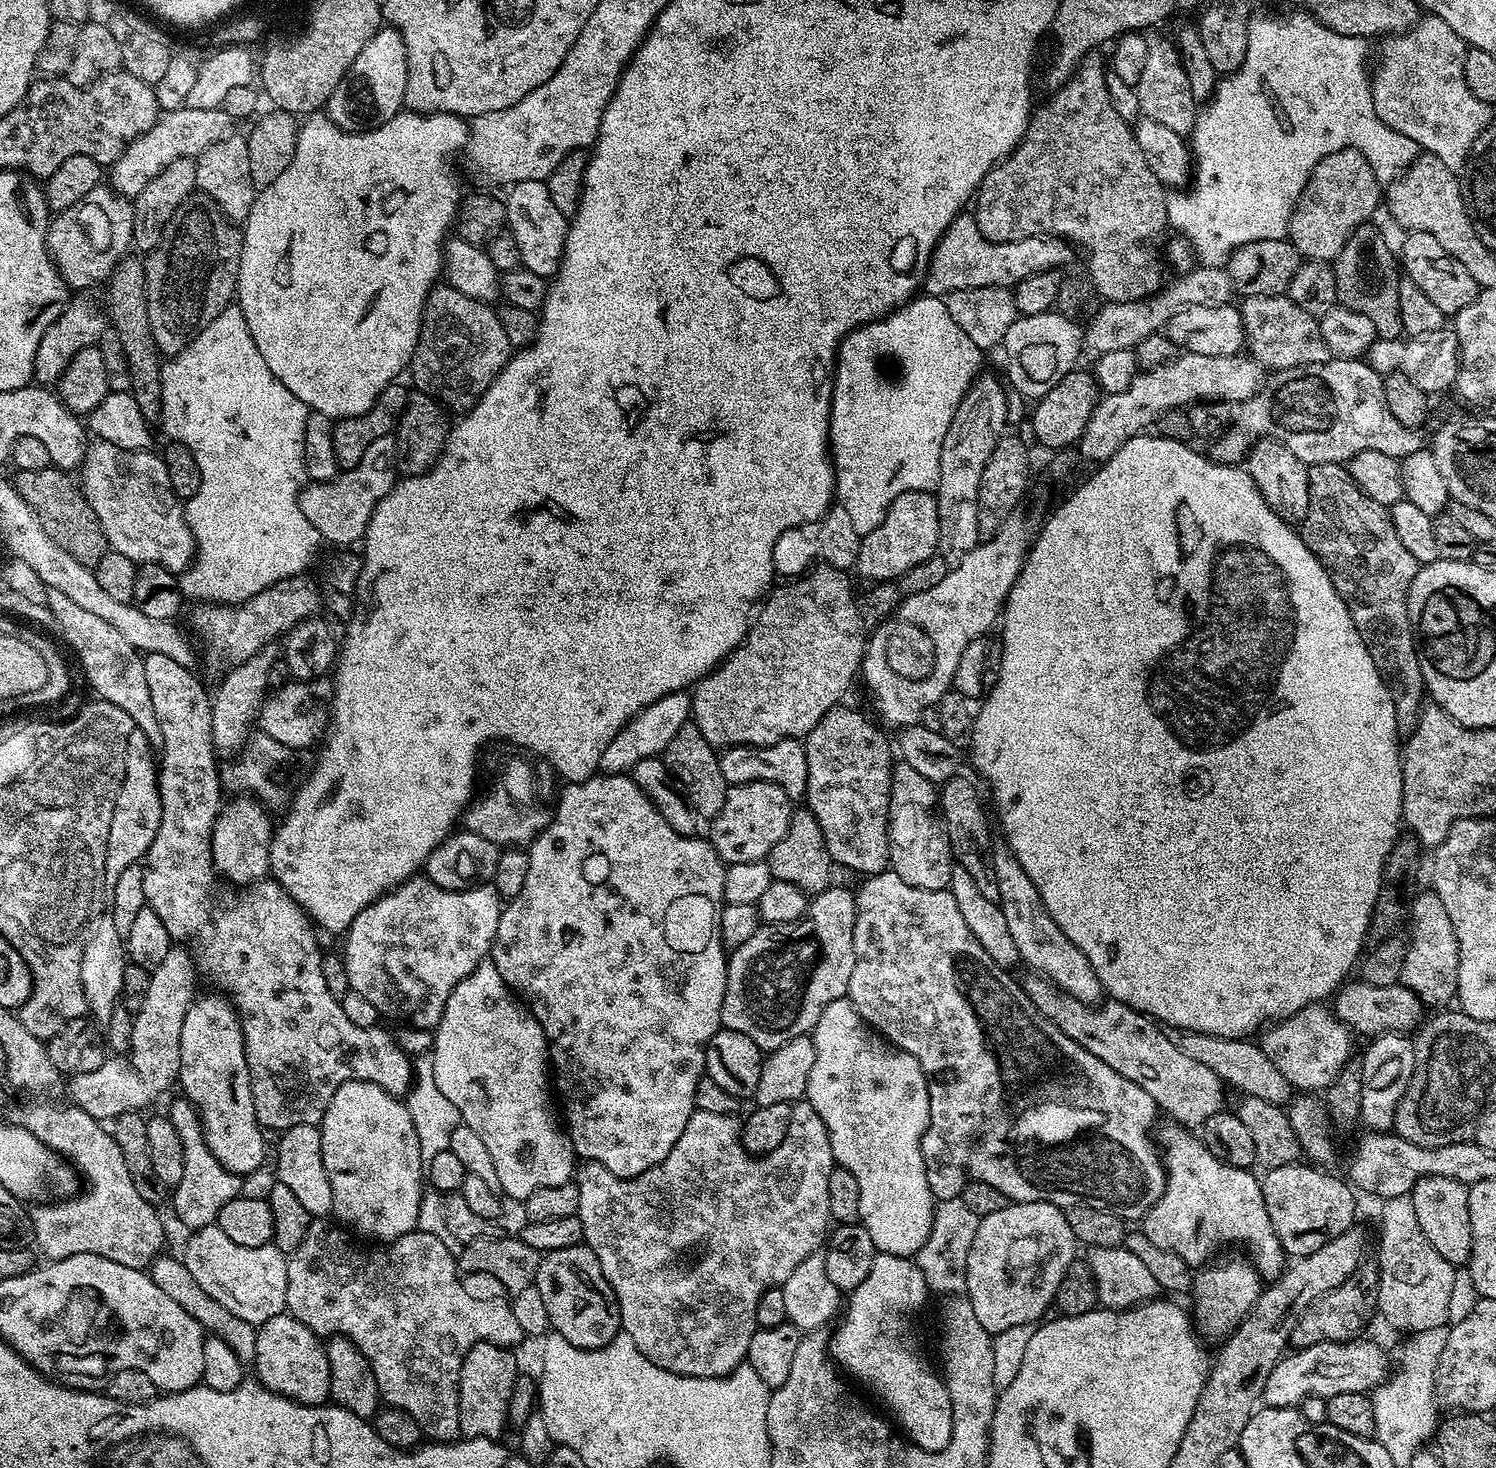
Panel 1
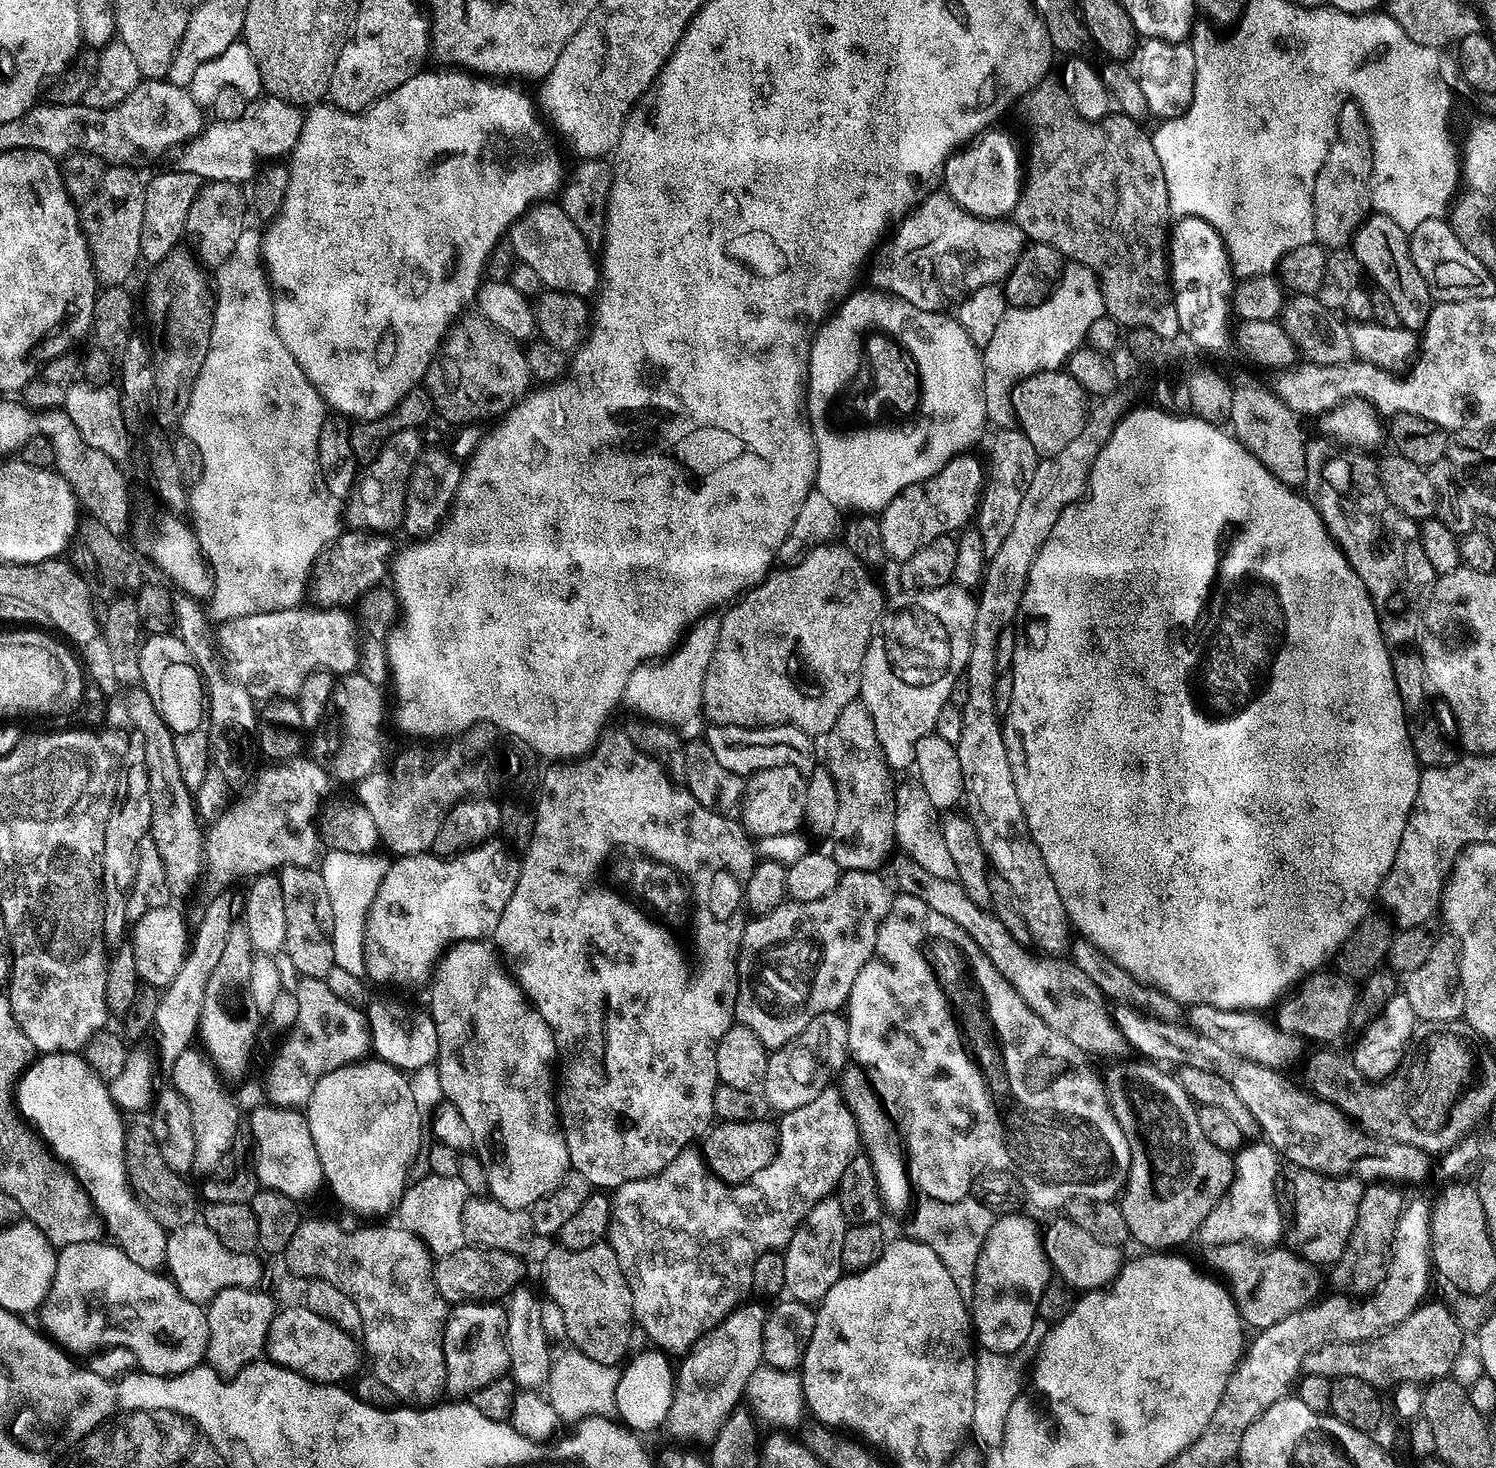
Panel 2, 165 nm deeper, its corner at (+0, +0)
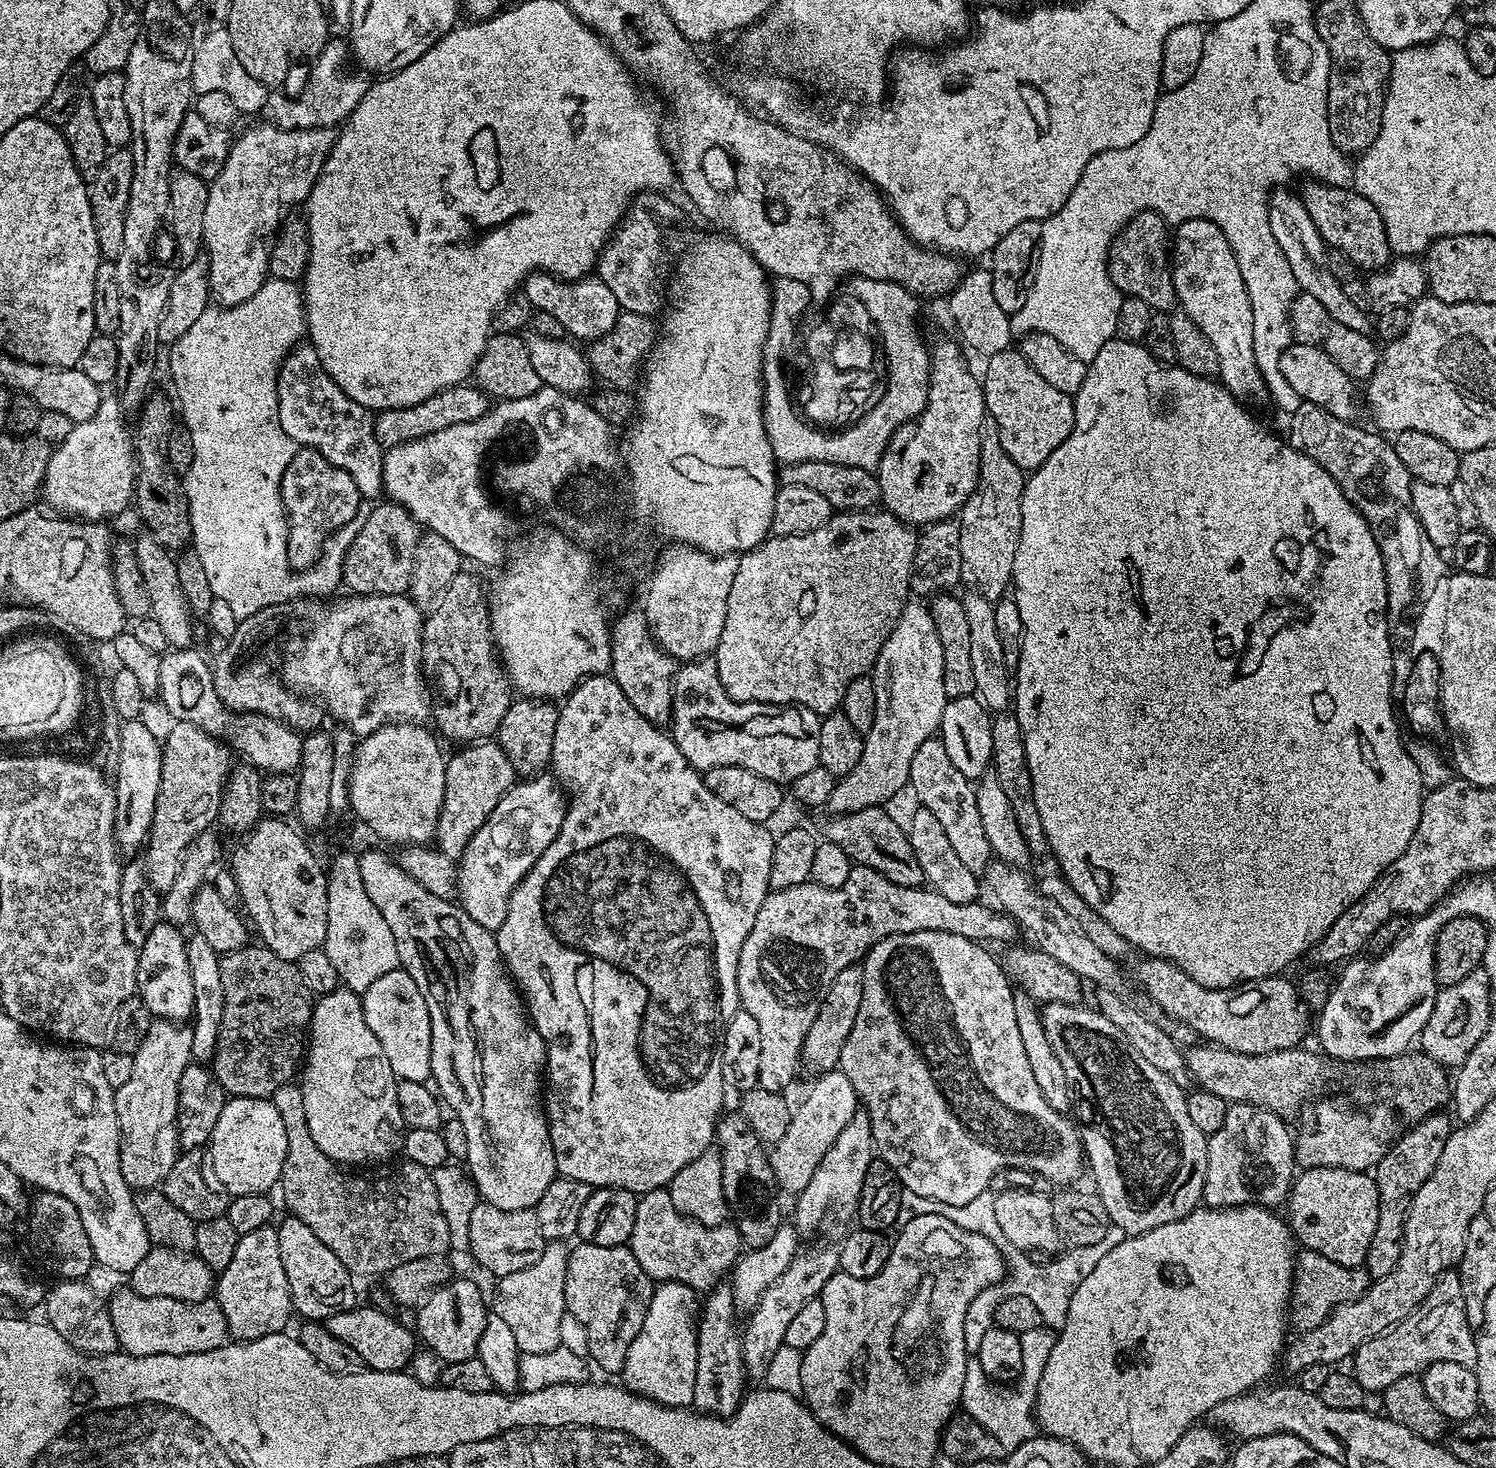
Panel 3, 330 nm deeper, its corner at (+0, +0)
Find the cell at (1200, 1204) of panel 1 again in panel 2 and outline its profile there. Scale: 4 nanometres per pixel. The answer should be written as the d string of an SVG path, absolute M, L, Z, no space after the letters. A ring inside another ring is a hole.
M1143 1058L1132 1059L1136 1060L1112 1064L1102 1072L1102 1087L1108 1097L1108 1108L1118 1126L1122 1126L1122 1134L1130 1150L1128 1176L1118 1203L1122 1218L1126 1218L1129 1237L1144 1247L1141 1249L1176 1250L1179 1244L1186 1243L1191 1236L1193 1239L1199 1233L1206 1214L1210 1214L1210 1210L1214 1210L1214 1206L1224 1197L1224 1190L1232 1181L1233 1157L1218 1150L1218 1146L1212 1145L1202 1135L1202 1129L1198 1126L1197 1105L1192 1103L1186 1090L1178 1086L1171 1071Z

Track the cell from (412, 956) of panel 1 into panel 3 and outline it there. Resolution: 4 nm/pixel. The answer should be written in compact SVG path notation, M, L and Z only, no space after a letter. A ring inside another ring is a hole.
M537 774L513 783L512 788L494 806L494 814L470 838L460 856L458 903L478 926L495 934L506 922L510 894L522 878L538 862L542 850L554 842L564 821L566 796L557 779L551 774Z

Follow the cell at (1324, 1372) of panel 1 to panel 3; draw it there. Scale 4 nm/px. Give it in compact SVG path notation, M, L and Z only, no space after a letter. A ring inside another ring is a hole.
M1449 1270L1441 1276L1430 1294L1426 1294L1420 1307L1404 1319L1404 1323L1378 1338L1362 1342L1362 1346L1356 1348L1356 1355L1351 1357L1350 1368L1365 1393L1383 1393L1384 1388L1398 1382L1398 1378L1420 1376L1436 1362L1452 1362L1475 1369L1478 1358L1476 1340L1477 1333L1466 1318L1459 1271Z

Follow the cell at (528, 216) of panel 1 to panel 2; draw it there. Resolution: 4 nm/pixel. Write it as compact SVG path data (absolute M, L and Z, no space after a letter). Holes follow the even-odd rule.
M542 202L528 211L510 229L512 248L519 263L530 266L538 274L541 285L553 292L588 298L600 287L600 269L593 249L578 234L578 226L566 218L559 203Z

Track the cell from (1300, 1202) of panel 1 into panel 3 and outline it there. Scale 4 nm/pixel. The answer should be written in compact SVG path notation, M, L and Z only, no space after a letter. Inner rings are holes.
M1306 1168L1293 1179L1286 1201L1286 1219L1292 1235L1310 1252L1317 1252L1338 1266L1359 1268L1370 1250L1374 1230L1378 1230L1378 1186L1375 1175L1368 1172L1355 1172L1345 1168Z

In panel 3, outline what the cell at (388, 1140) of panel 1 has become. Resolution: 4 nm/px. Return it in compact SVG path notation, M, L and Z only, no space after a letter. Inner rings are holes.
M348 987L335 988L333 992L319 997L313 1003L302 1076L303 1072L306 1122L310 1126L310 1135L314 1137L318 1150L322 1150L341 1166L360 1166L356 1164L380 1164L403 1149L406 1125L402 1110L398 1106L396 1075L394 1070L390 1070L386 1050L382 1050L378 1038L374 1038L370 1026L366 1026L361 997Z

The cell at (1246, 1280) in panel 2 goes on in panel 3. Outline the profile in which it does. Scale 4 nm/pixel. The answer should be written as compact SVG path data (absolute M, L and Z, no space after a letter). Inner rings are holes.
M1304 1250L1301 1253L1294 1260L1292 1299L1286 1309L1287 1319L1291 1327L1292 1324L1296 1327L1297 1333L1309 1332L1314 1330L1314 1326L1322 1326L1322 1322L1326 1322L1335 1308L1362 1298L1370 1283L1368 1269L1363 1266L1347 1268L1338 1266L1338 1262L1330 1262L1330 1258L1317 1252Z

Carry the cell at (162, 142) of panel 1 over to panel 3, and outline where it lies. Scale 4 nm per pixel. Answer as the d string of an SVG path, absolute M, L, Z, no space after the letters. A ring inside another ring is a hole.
M336 38L329 39L326 47L314 57L316 80L308 84L308 97L299 100L296 96L283 96L280 90L269 91L268 100L262 109L263 119L286 130L335 129L343 125L348 115L358 106L358 102L362 102L370 87L369 81L364 81L365 77L359 71L347 72L344 69L344 63L349 63L349 60L349 45Z

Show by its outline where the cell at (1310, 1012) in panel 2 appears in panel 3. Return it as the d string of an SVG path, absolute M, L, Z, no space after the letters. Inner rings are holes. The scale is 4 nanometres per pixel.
M1145 955L1136 964L1134 980L1139 987L1140 984L1144 987L1155 1007L1162 1009L1173 1021L1190 1026L1197 1037L1231 1052L1262 1054L1297 1047L1308 1028L1309 1009L1300 999L1297 985L1293 981L1291 984L1286 977L1284 974L1265 976L1233 992L1226 988L1204 988L1169 960Z

